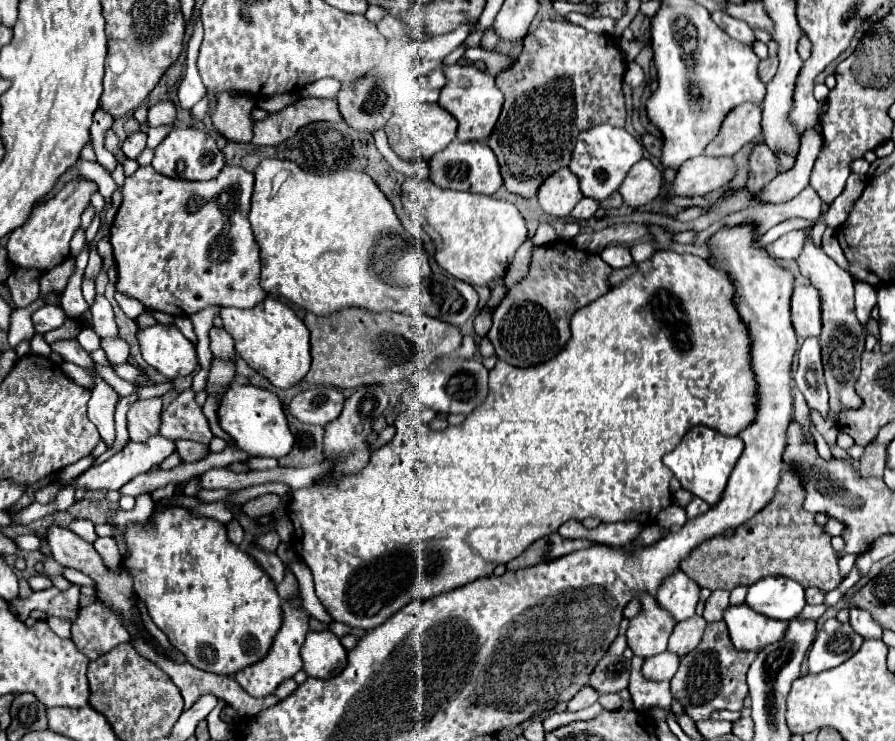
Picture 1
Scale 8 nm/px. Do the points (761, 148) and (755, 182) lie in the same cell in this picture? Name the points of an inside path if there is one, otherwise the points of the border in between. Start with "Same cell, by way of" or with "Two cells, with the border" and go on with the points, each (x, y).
Same cell, by way of (756, 166)

